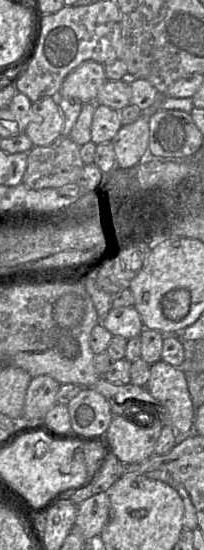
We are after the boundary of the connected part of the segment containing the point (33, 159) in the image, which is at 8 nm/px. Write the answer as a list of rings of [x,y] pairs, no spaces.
[[[61,135],[50,145],[33,146],[27,154],[22,183],[32,189],[76,183],[84,167],[80,146],[69,136]]]

